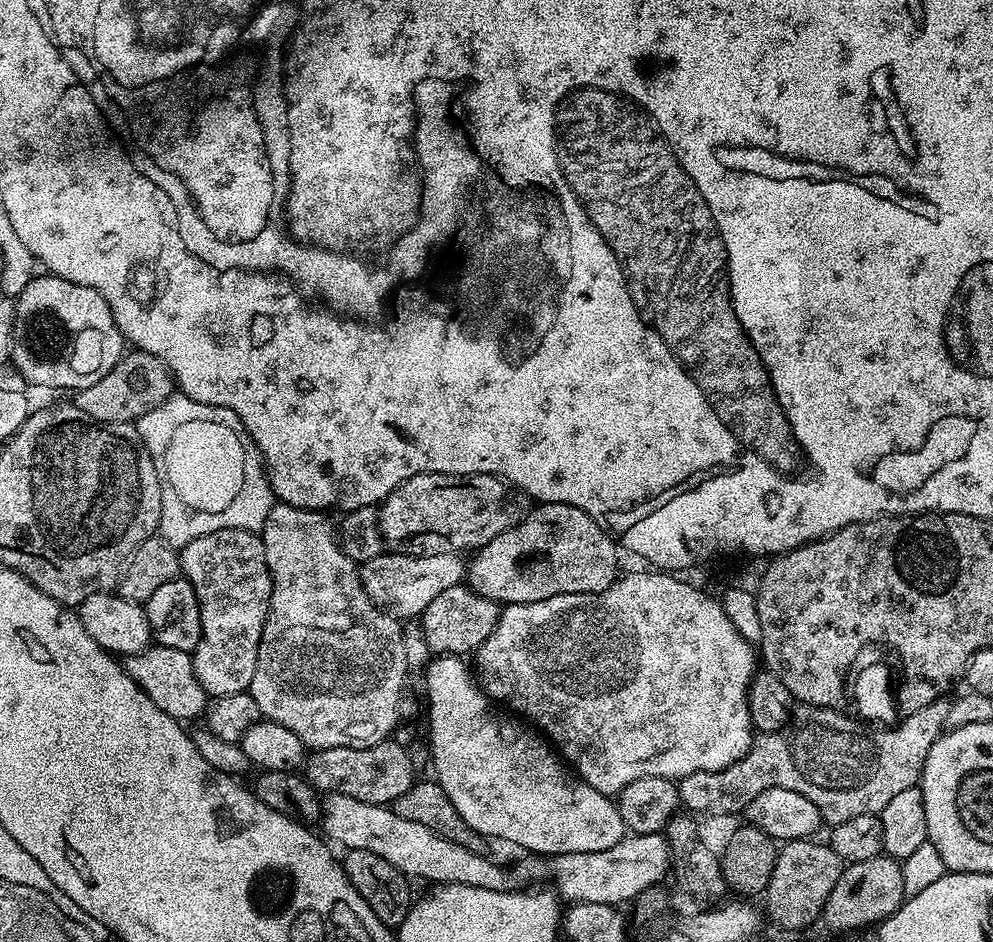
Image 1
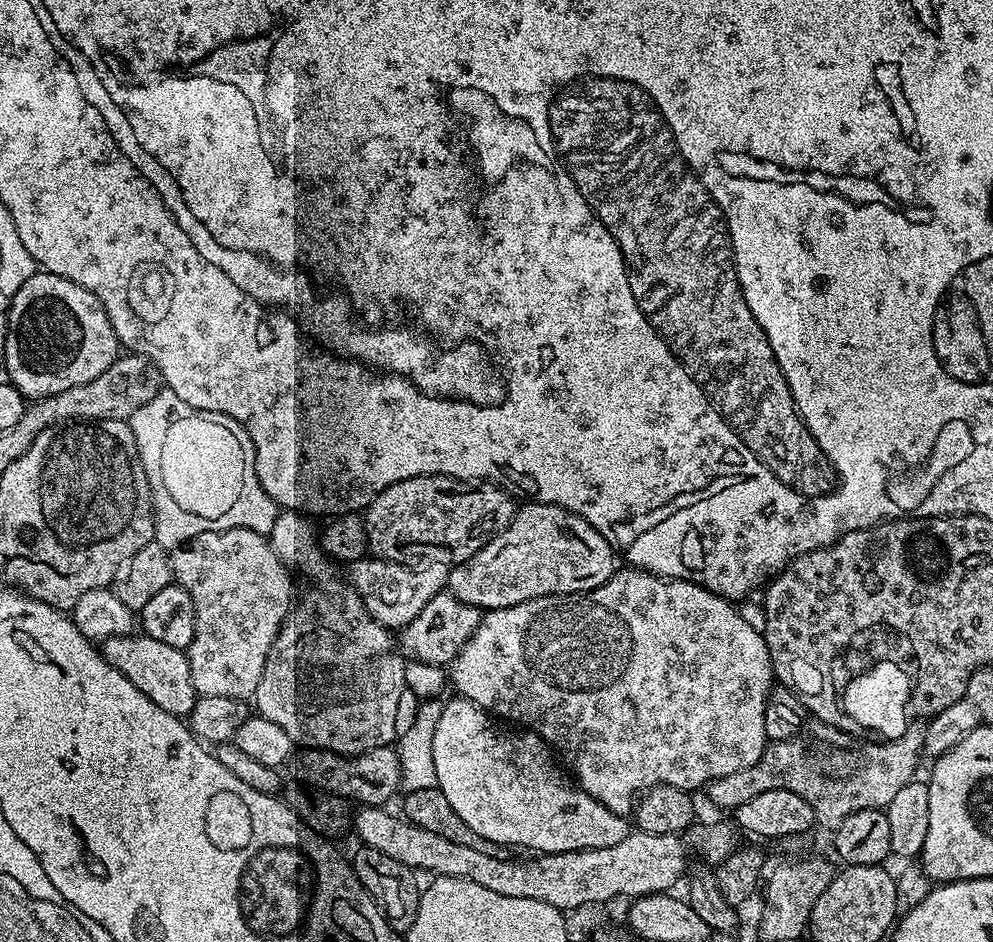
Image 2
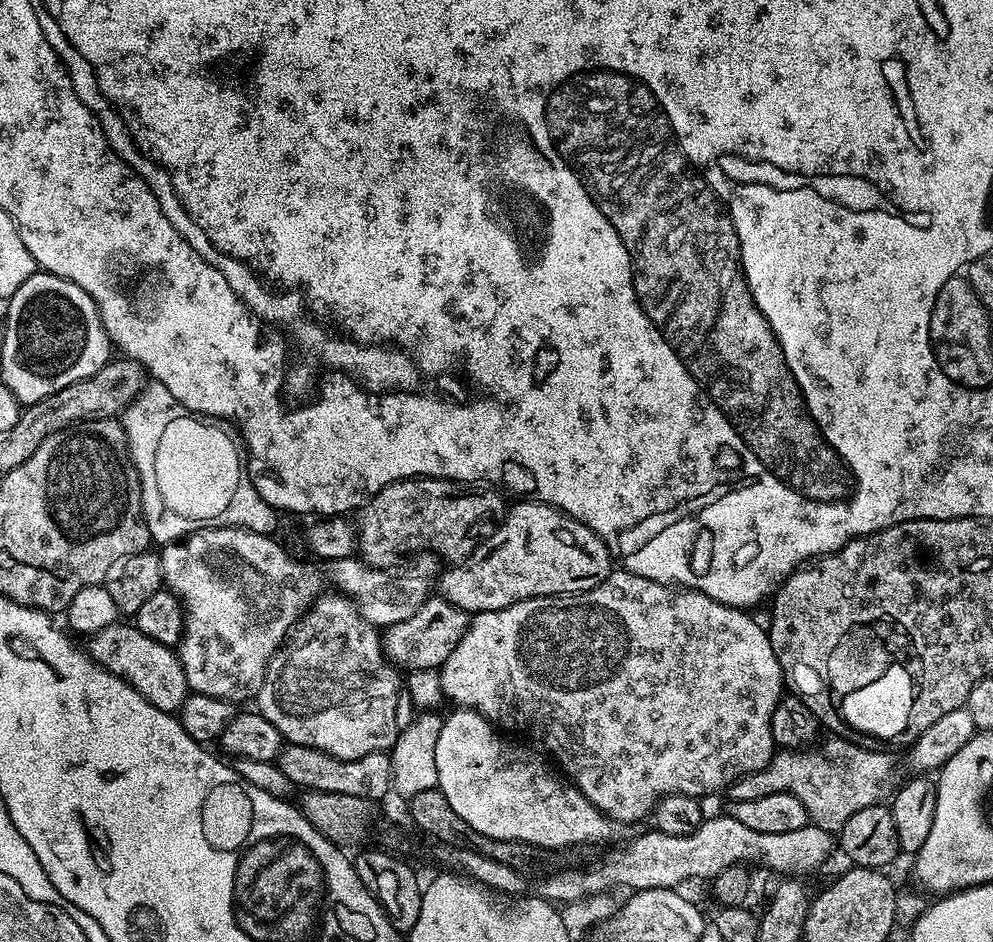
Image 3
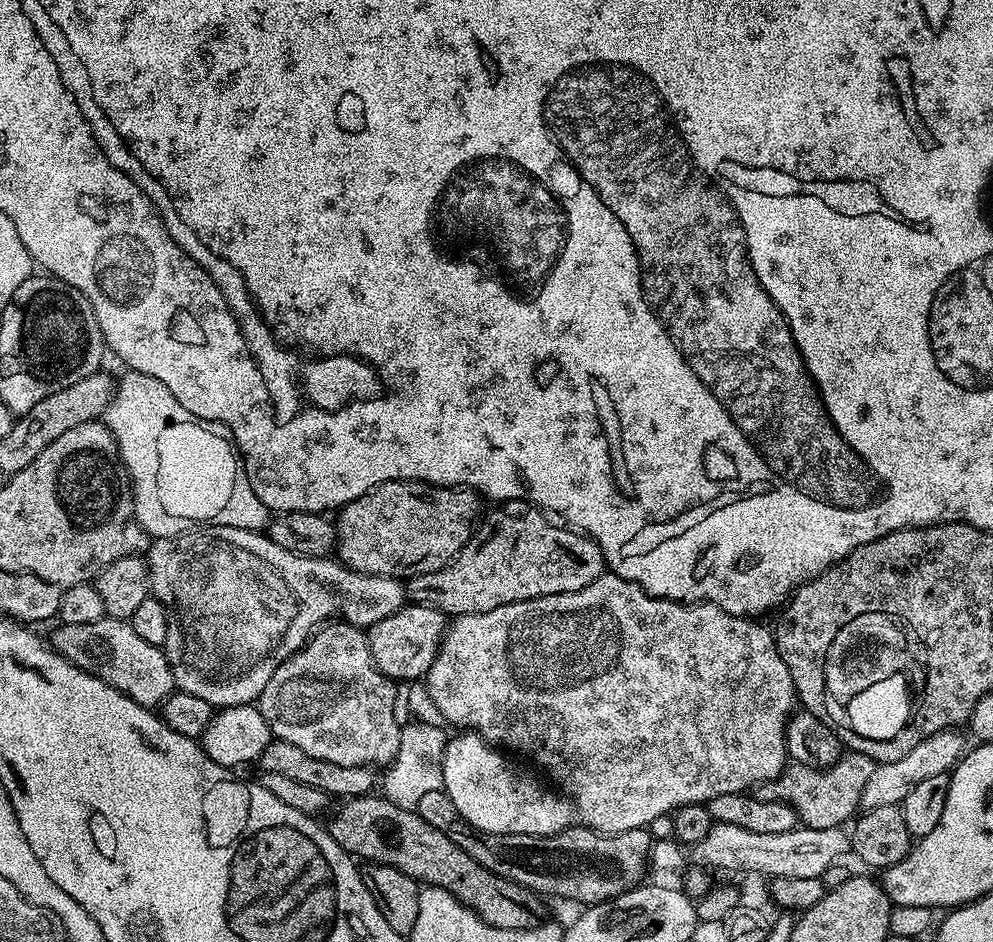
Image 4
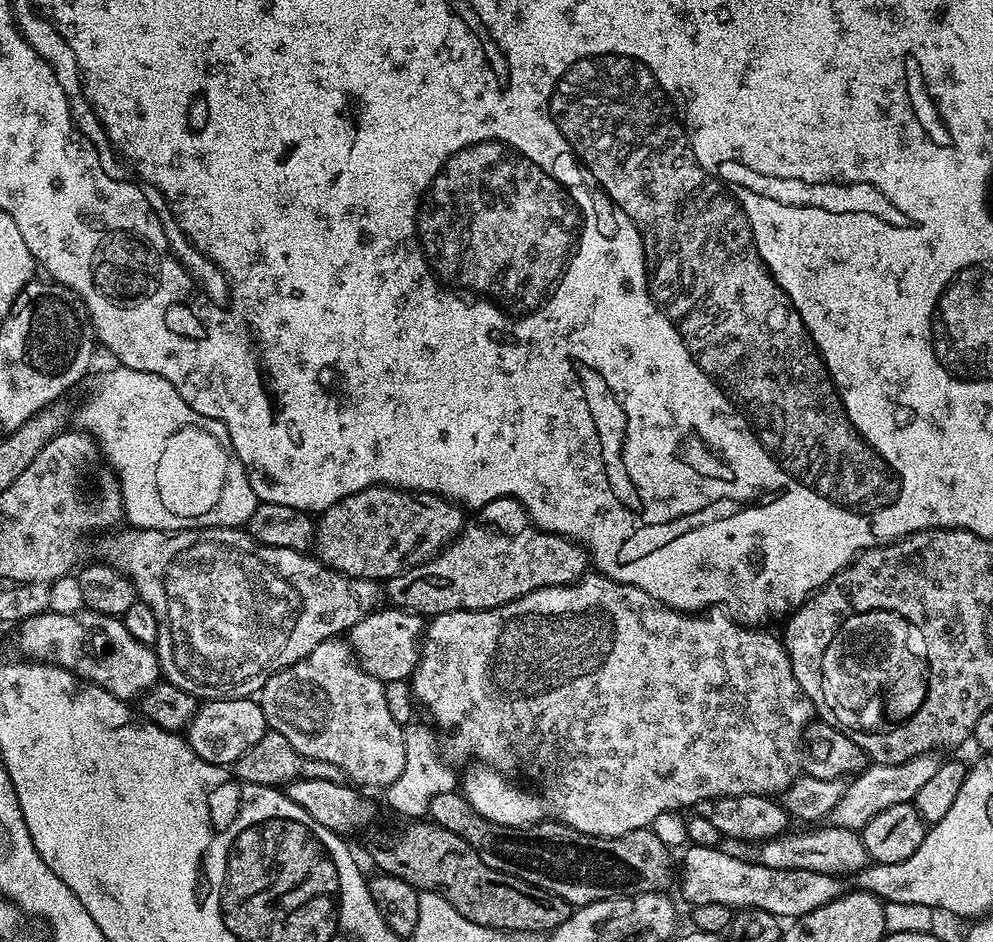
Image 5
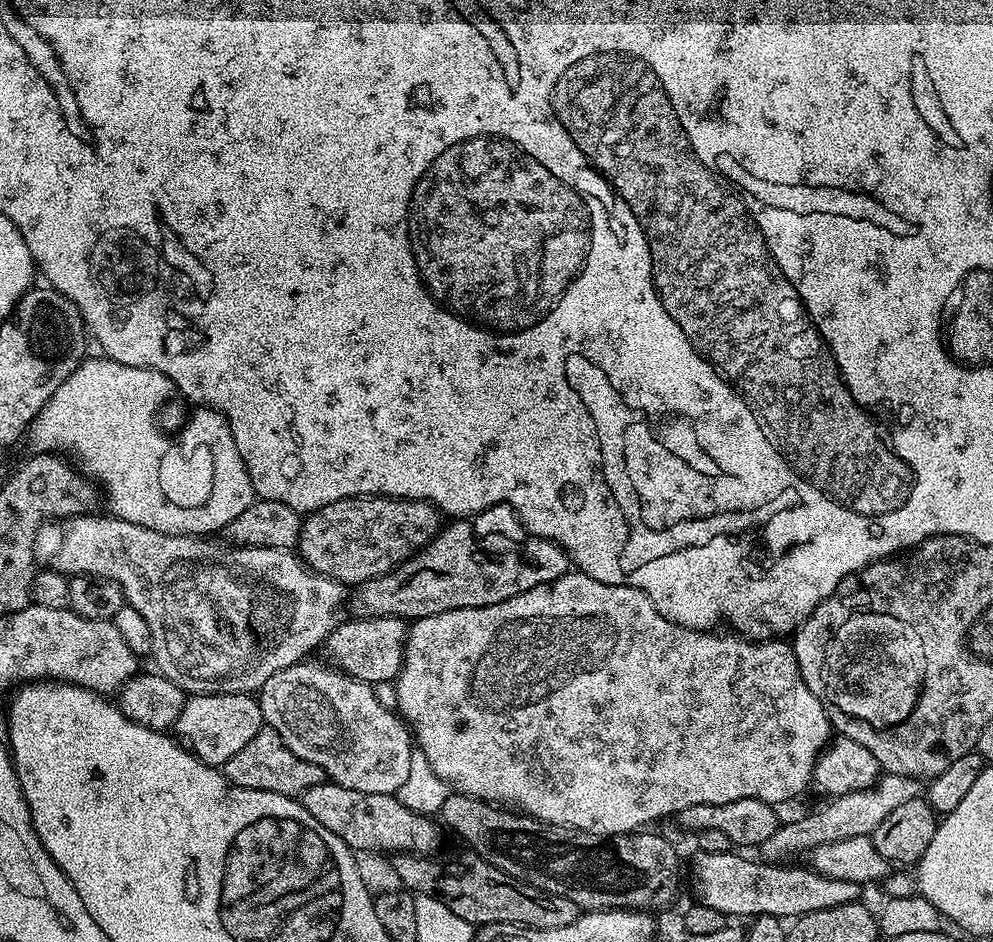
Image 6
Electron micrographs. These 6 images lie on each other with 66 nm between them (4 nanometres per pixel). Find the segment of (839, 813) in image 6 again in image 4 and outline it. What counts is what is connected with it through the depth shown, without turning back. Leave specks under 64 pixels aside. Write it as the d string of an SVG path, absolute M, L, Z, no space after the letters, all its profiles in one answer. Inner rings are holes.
M947 728L938 734L930 734L925 740L918 742L918 746L914 746L914 750L910 750L910 754L906 754L906 758L876 764L870 774L870 782L866 782L866 790L862 790L860 808L867 810L891 804L901 805L904 803L906 794L910 794L910 790L914 790L914 786L918 786L918 782L922 782L926 778L934 778L943 772L951 773L966 751L964 736L960 732L963 731Z

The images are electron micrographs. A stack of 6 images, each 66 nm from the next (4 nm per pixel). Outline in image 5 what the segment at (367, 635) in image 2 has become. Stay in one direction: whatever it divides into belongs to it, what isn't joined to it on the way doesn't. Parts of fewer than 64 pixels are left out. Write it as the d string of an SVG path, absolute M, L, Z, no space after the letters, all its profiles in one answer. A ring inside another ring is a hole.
M333 638L314 646L314 650L306 654L306 658L275 672L266 686L260 689L258 703L266 714L269 729L282 734L282 738L286 738L286 742L290 742L294 750L298 750L303 756L330 762L330 766L338 766L338 770L353 785L384 790L402 774L406 764L404 728L392 717L392 708L388 705L384 688L385 681L366 674L366 670L360 668L347 639Z

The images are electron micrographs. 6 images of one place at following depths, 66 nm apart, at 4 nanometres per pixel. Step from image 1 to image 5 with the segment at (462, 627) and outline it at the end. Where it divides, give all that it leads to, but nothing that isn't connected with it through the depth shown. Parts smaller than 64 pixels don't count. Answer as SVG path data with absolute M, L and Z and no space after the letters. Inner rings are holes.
M380 606L369 616L362 618L358 626L350 629L346 639L360 663L360 668L366 670L366 674L385 682L407 681L420 660L425 627L425 617L419 612L410 612L407 608L395 606Z

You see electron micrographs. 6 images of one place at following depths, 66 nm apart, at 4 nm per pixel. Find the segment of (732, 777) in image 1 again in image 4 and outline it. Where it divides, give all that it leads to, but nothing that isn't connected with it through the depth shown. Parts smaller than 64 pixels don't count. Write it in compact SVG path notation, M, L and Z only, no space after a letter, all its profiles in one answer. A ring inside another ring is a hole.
M851 750L845 751L828 768L811 768L792 762L778 774L778 778L757 784L754 795L760 800L786 802L796 811L797 821L805 828L839 828L847 825L857 815L862 790L866 790L866 782L870 782L873 767L874 762L869 756Z

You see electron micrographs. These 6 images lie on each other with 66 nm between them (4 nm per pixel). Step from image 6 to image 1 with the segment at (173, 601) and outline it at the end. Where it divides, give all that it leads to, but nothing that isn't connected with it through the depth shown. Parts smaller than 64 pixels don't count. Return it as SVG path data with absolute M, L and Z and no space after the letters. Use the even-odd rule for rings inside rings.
M223 528L214 534L194 538L186 547L179 549L180 570L183 579L194 586L202 610L202 638L195 652L191 653L192 665L198 682L202 682L209 697L229 696L248 691L254 678L254 666L258 662L258 646L262 630L266 626L268 607L272 597L272 579L266 566L264 541L255 532L241 528ZM388 552L359 565L360 581L368 597L385 612L391 612L397 618L419 618L423 616L426 606L442 594L442 590L450 590L450 586L458 586L465 579L466 564L460 560L463 559L455 552L429 556L404 556L401 552Z

